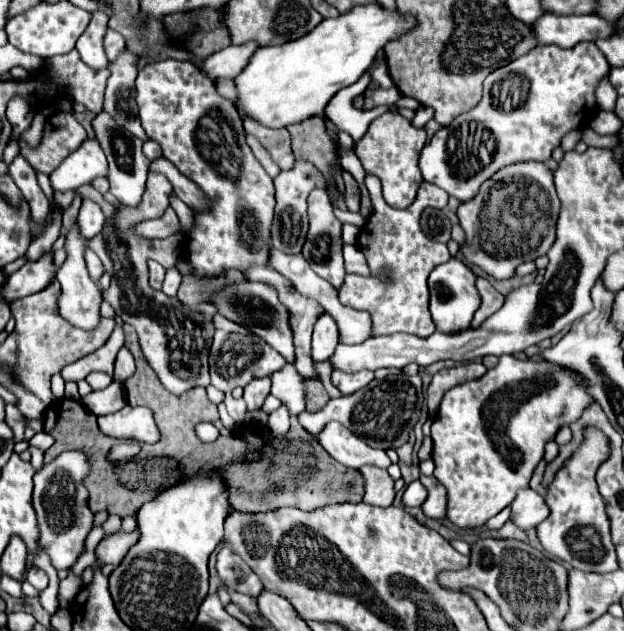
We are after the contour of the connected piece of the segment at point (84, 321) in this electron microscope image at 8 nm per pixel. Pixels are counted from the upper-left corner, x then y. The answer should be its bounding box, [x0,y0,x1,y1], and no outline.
[57,226,101,330]

